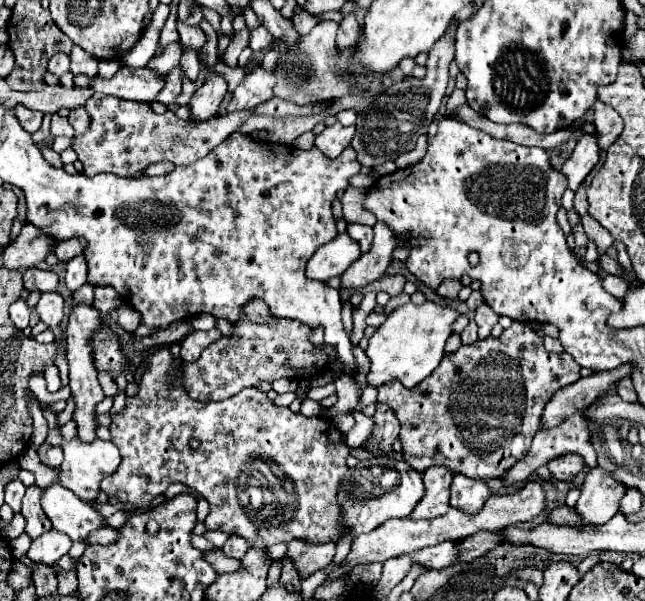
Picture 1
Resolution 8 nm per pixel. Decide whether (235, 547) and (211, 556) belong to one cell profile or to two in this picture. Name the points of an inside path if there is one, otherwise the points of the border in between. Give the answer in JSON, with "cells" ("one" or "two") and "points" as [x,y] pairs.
{"cells":"two","points":[[221,548],[221,550],[224,552],[224,555],[227,555],[232,559],[239,560]]}

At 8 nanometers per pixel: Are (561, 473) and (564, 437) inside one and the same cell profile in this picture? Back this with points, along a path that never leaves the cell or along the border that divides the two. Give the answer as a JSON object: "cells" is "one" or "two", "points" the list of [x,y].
{"cells":"two","points":[[548,464],[550,461],[556,459],[556,457],[562,457],[562,455],[576,454],[580,455],[580,457],[584,459],[585,465]]}

